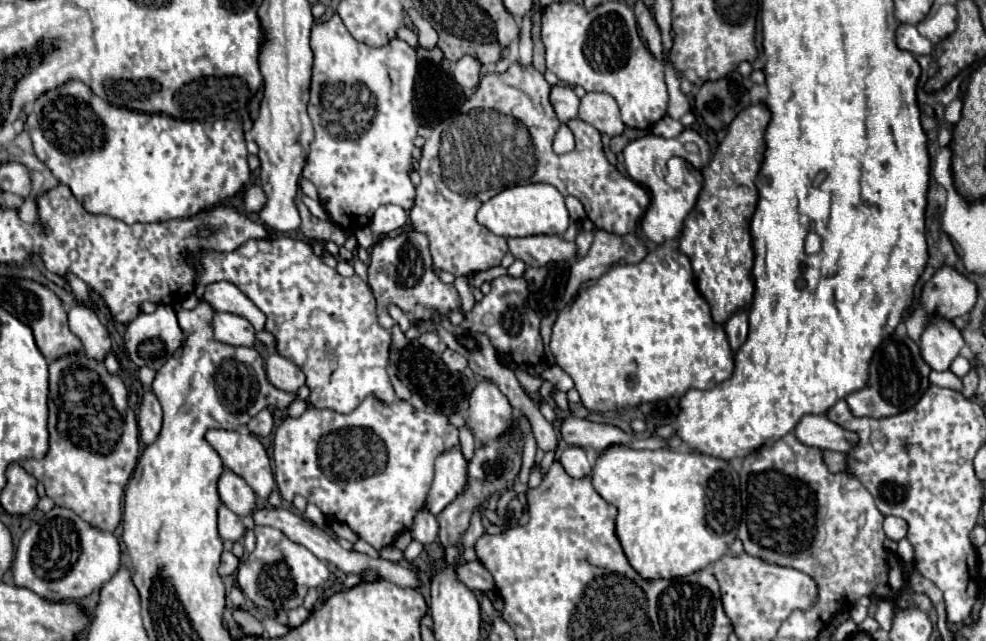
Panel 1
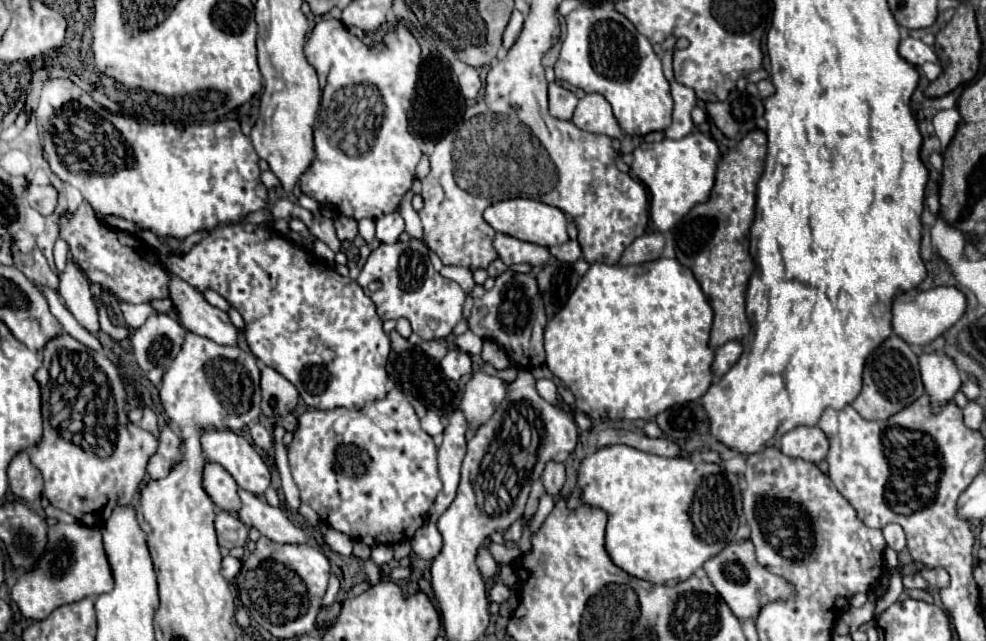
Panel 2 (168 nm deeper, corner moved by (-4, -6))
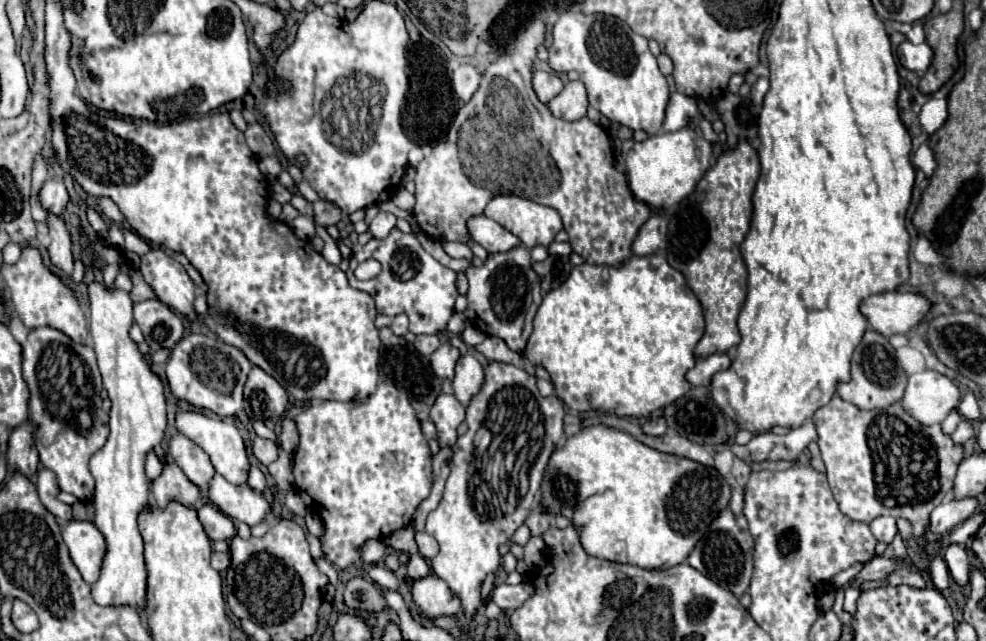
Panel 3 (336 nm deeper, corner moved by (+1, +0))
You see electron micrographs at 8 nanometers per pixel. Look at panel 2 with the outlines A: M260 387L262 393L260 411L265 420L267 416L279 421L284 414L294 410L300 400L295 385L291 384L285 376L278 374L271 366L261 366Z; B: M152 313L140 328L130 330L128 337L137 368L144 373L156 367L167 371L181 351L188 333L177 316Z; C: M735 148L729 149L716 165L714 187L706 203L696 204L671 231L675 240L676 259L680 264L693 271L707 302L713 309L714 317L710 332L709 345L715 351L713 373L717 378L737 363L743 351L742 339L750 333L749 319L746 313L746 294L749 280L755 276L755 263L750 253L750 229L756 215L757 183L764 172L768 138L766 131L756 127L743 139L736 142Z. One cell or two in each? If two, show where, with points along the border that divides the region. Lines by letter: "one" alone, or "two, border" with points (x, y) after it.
A: one
B: one
C: two, border (741, 341), (731, 339), (714, 349)

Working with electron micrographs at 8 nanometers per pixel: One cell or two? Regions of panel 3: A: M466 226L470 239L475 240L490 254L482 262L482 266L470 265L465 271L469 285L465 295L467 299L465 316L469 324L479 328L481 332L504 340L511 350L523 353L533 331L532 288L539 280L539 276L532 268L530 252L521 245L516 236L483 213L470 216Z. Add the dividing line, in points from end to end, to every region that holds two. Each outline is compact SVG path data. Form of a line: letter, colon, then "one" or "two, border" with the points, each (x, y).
A: two, border (520, 245), (515, 245), (505, 251), (490, 253)

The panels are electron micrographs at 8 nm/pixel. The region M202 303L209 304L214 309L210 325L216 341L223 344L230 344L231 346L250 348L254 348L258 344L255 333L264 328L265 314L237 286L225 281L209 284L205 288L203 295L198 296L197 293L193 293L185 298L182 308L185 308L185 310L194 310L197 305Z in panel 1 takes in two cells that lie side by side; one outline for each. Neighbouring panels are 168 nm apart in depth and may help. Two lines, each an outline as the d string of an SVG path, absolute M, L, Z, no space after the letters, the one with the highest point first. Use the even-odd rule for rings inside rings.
M219 281L209 284L205 288L203 295L198 296L197 293L193 293L185 298L182 308L194 310L197 305L202 303L209 304L214 310L230 312L247 319L255 331L260 331L264 328L265 314L237 286L230 282Z
M214 310L210 325L213 337L223 344L250 348L258 344L252 324L237 314Z

